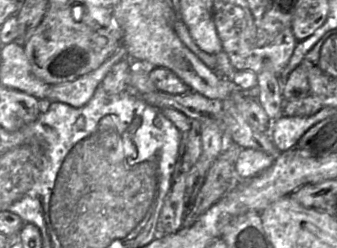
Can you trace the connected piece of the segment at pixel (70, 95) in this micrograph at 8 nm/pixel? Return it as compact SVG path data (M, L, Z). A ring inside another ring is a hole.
M123 46L107 59L98 69L79 77L78 79L56 85L50 85L47 99L51 102L61 102L75 108L84 106L93 96L98 85L110 68L125 57Z

